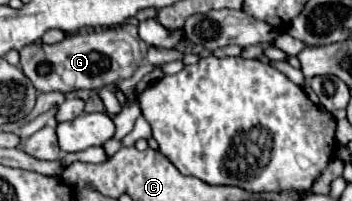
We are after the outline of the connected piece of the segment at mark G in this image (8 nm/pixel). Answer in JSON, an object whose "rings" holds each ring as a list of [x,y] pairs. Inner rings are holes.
{"rings":[[[124,24],[116,28],[106,28],[102,32],[68,34],[62,42],[52,46],[42,42],[24,46],[20,50],[20,66],[38,92],[58,90],[70,94],[84,88],[98,90],[106,84],[130,78],[136,72],[136,68],[144,62],[146,52],[148,46],[140,40],[136,26]]]}

